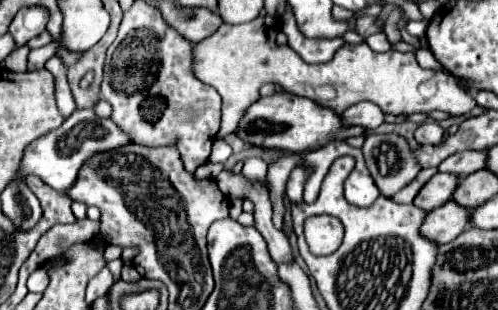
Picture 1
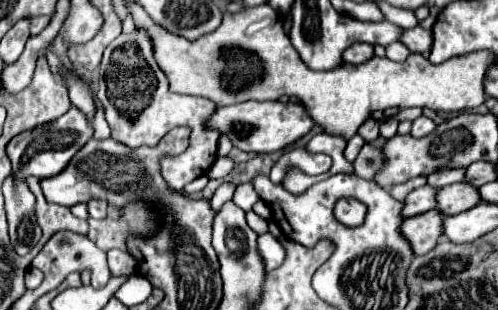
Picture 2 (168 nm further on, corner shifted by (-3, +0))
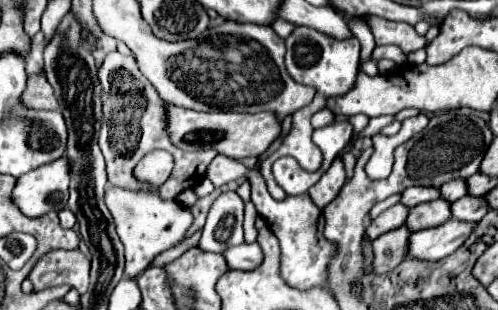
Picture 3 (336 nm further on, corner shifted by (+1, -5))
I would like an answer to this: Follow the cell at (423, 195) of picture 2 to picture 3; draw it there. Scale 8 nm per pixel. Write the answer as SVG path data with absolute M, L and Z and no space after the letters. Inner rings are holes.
M398 203L398 205L390 207L390 209L382 211L376 219L368 221L366 233L364 233L364 241L370 243L370 241L374 241L376 237L380 237L382 233L388 233L388 231L400 227L400 225L404 223L404 219L406 219L406 211L408 211L408 207L402 207L402 205Z

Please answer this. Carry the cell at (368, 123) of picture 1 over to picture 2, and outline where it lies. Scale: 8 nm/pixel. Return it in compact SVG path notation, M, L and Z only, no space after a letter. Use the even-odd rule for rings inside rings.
M366 120L360 128L358 128L358 134L366 140L366 142L372 142L378 138L378 128L380 128L380 122L376 120Z

